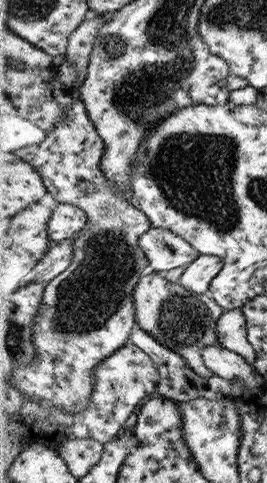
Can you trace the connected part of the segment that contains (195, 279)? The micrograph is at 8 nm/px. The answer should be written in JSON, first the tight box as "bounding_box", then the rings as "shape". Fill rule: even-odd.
{"bounding_box":[180,255,225,294],"shape":[[[200,255],[181,276],[180,283],[200,294],[209,294],[215,278],[224,270],[225,259],[216,255]]]}

